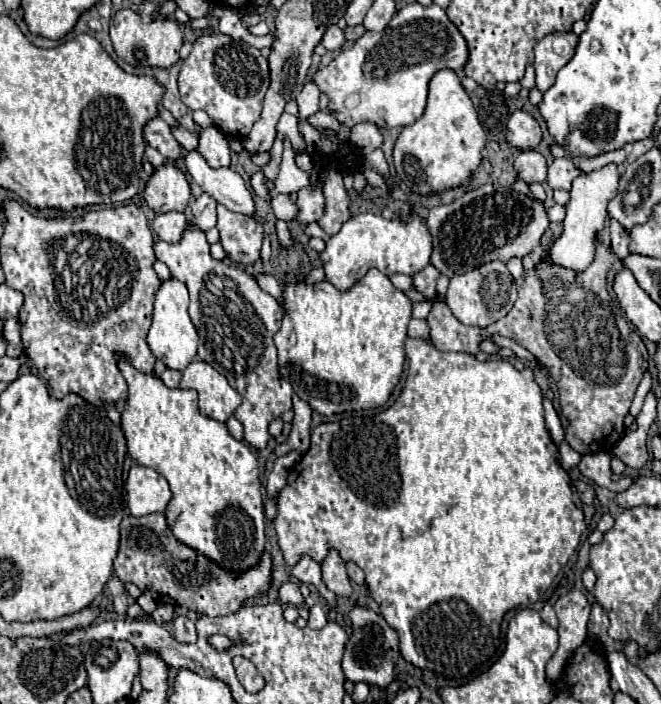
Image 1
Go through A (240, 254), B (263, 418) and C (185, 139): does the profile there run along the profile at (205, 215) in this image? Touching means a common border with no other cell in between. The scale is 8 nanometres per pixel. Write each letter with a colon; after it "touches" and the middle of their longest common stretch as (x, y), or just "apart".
A: touches (216, 215)
B: touches (196, 225)
C: apart

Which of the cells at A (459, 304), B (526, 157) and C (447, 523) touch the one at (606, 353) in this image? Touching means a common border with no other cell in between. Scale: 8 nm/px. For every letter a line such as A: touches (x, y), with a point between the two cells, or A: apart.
A: touches (478, 325)
B: apart
C: touches (450, 351)

